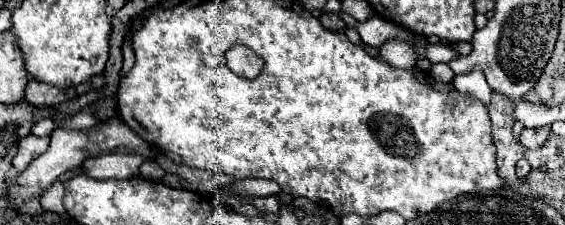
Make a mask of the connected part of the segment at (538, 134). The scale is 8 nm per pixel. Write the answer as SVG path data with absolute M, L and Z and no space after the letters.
M523 129L521 131L521 143L527 149L539 149L543 147L543 143L549 139L549 129Z

